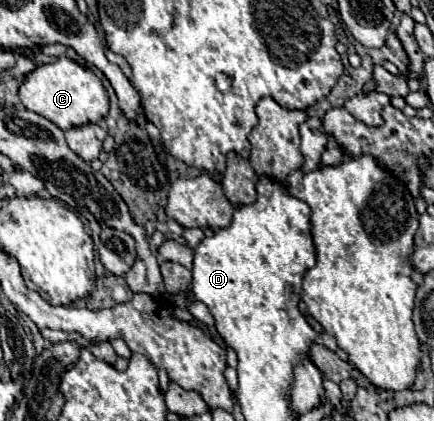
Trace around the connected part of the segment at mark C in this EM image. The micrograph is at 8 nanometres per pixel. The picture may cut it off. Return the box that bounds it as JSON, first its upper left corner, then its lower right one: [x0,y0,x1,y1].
[18,56,110,130]

